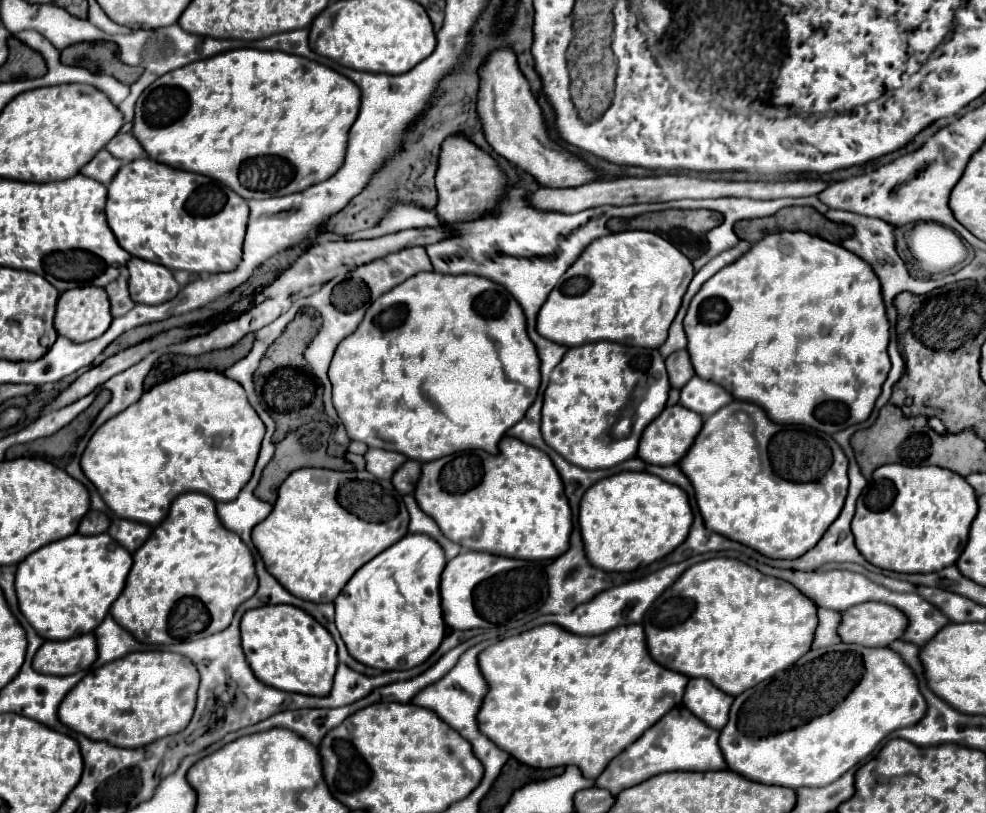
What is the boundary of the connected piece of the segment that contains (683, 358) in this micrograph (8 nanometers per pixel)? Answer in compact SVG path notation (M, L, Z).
M677 350L673 352L667 360L667 372L669 372L669 382L673 388L681 388L685 386L685 382L689 382L689 378L695 376L693 364L689 360L689 352L687 350Z

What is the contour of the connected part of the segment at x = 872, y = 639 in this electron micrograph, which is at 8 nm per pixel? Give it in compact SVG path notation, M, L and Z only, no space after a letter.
M863 602L843 612L839 636L861 646L889 646L903 638L907 616L885 602Z

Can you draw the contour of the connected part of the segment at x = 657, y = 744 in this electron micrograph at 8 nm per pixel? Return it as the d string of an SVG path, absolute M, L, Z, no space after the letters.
M675 706L669 714L665 714L655 726L651 726L637 742L625 748L625 752L601 772L597 778L597 786L607 788L611 794L619 794L631 786L637 786L645 778L673 772L673 770L725 770L727 762L719 748L719 732L705 726L697 716L693 716L685 706Z

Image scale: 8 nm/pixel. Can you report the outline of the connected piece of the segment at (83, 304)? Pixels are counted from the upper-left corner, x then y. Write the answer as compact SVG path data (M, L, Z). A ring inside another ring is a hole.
M73 288L59 296L53 326L59 336L71 342L89 342L101 336L111 324L109 298L103 288Z

